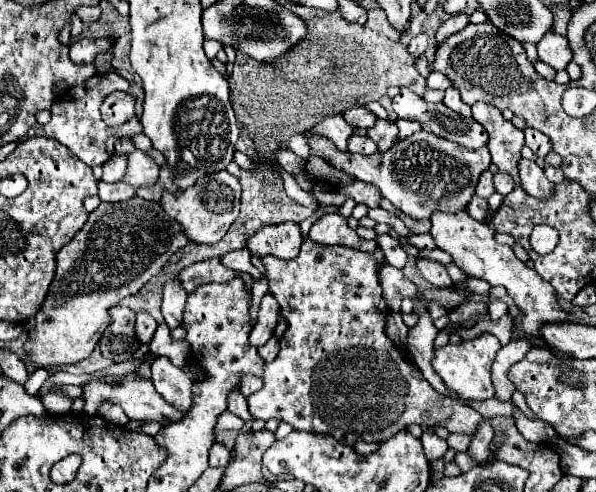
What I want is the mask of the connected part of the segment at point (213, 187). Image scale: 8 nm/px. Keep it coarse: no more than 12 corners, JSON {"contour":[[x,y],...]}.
{"contour":[[227,171],[163,195],[195,243],[217,243],[239,215],[241,185]]}

